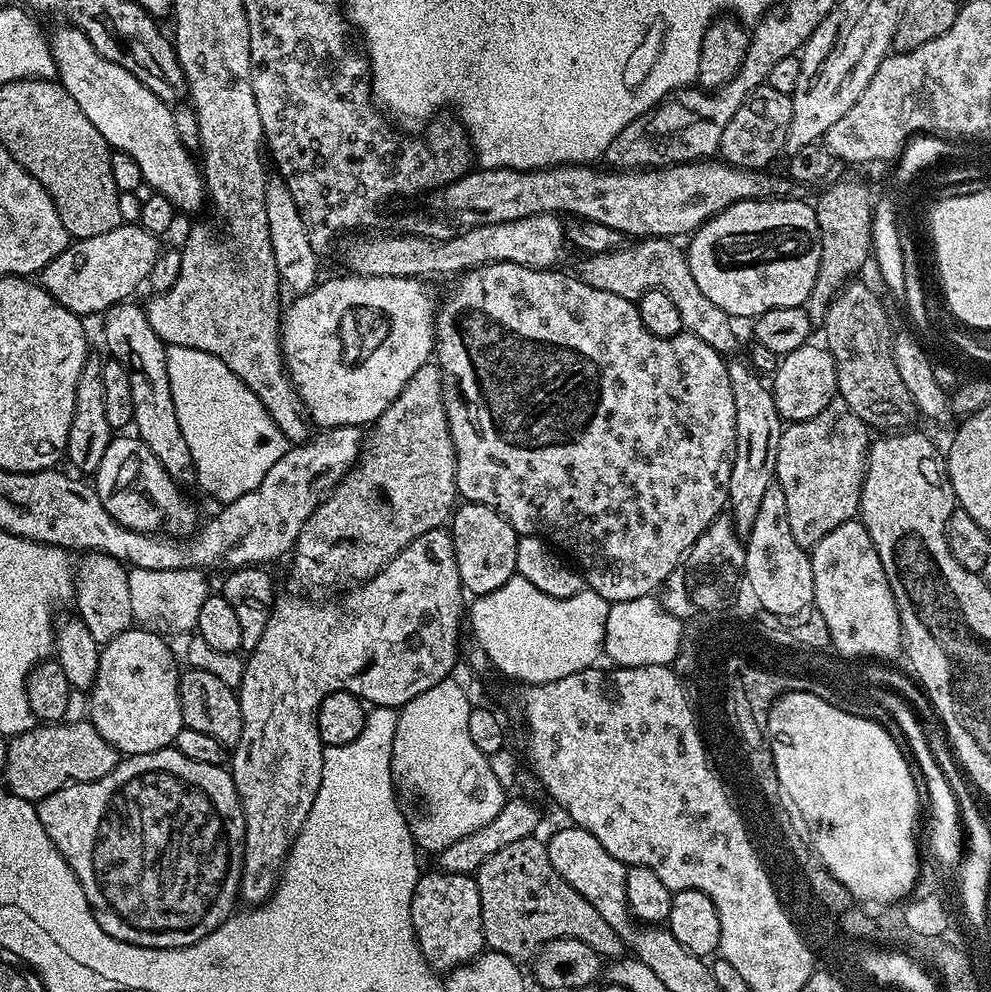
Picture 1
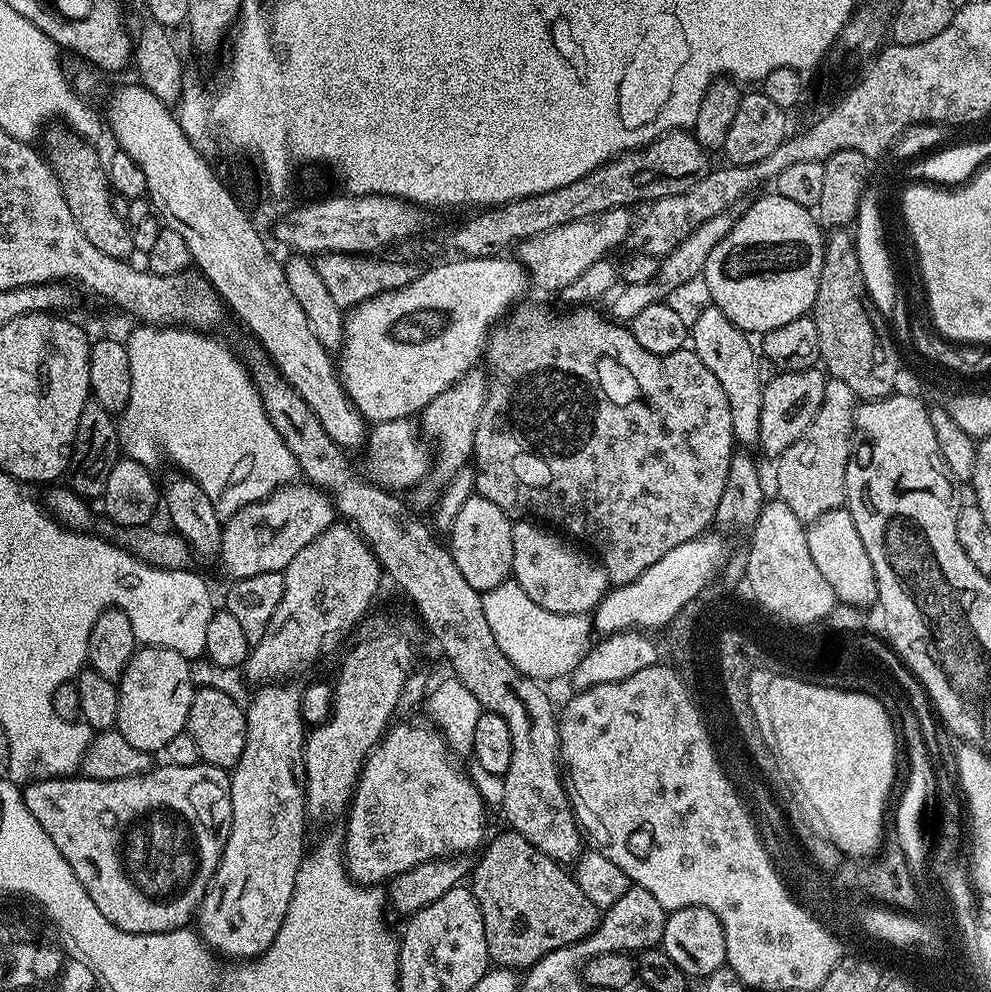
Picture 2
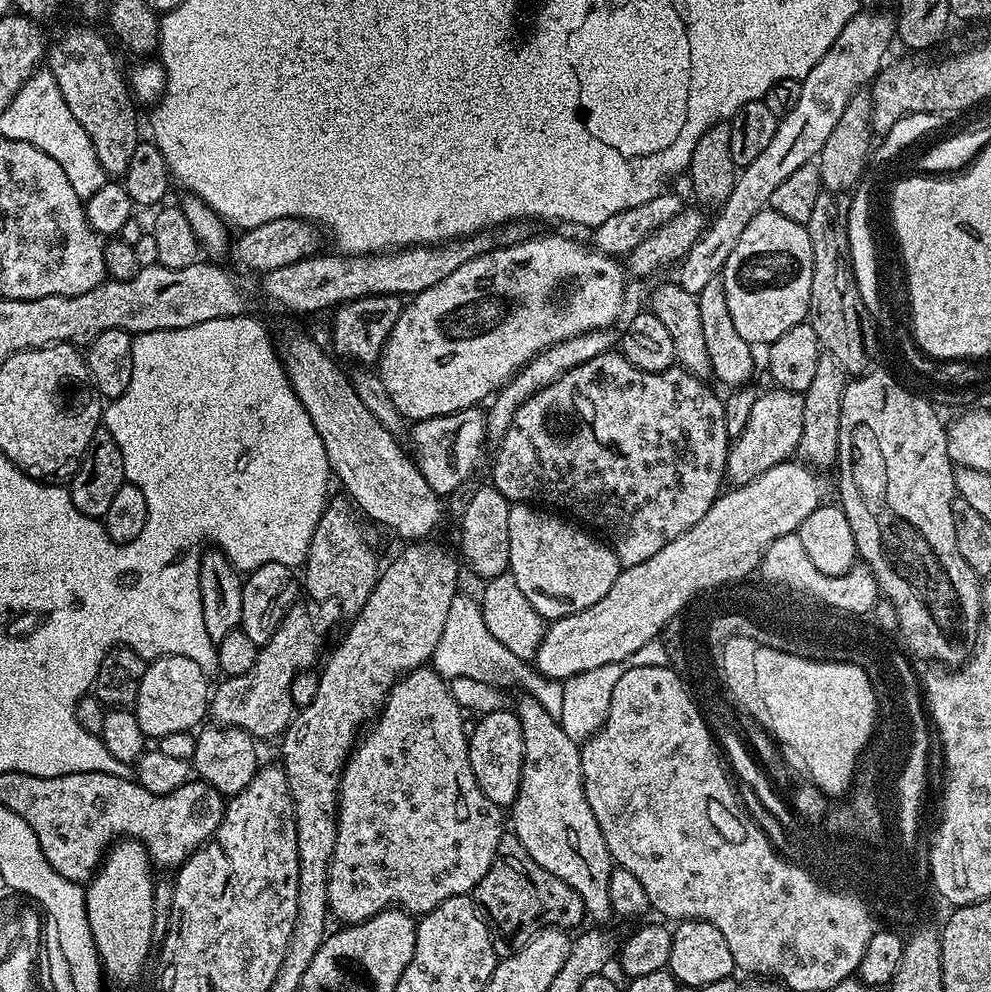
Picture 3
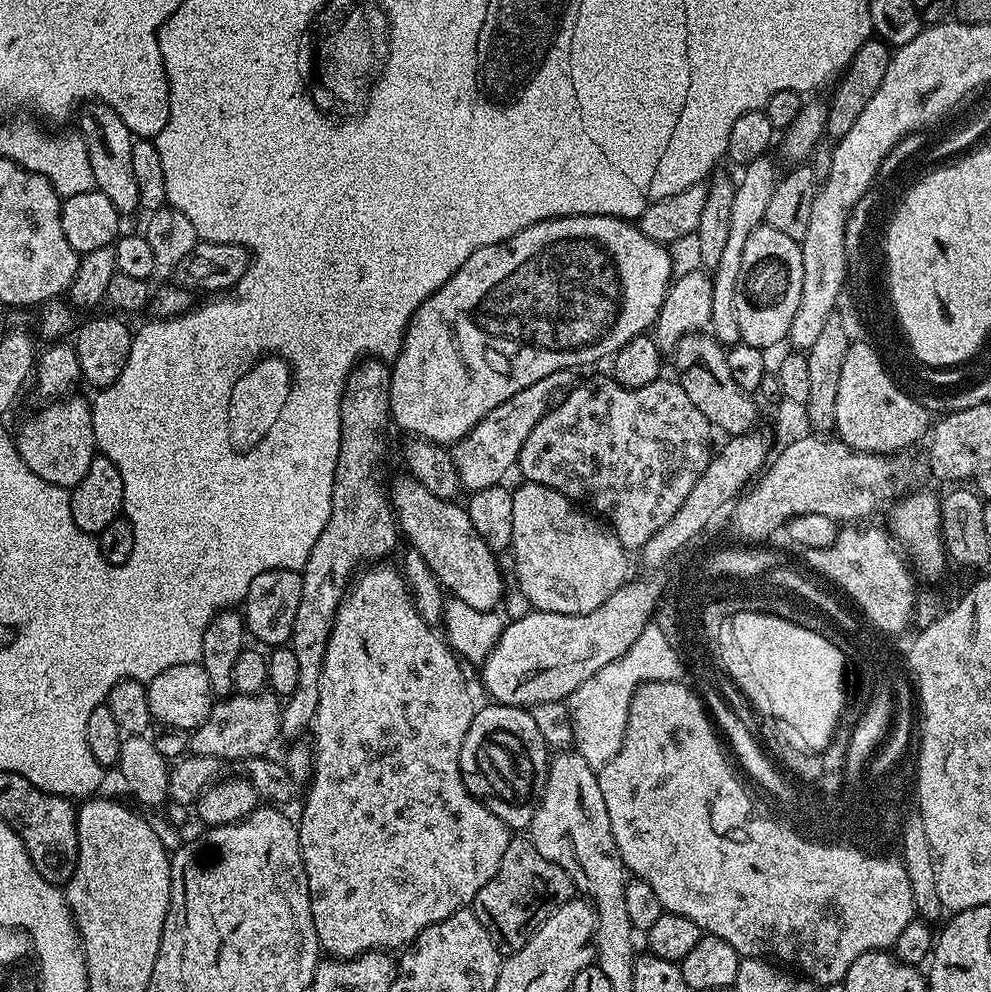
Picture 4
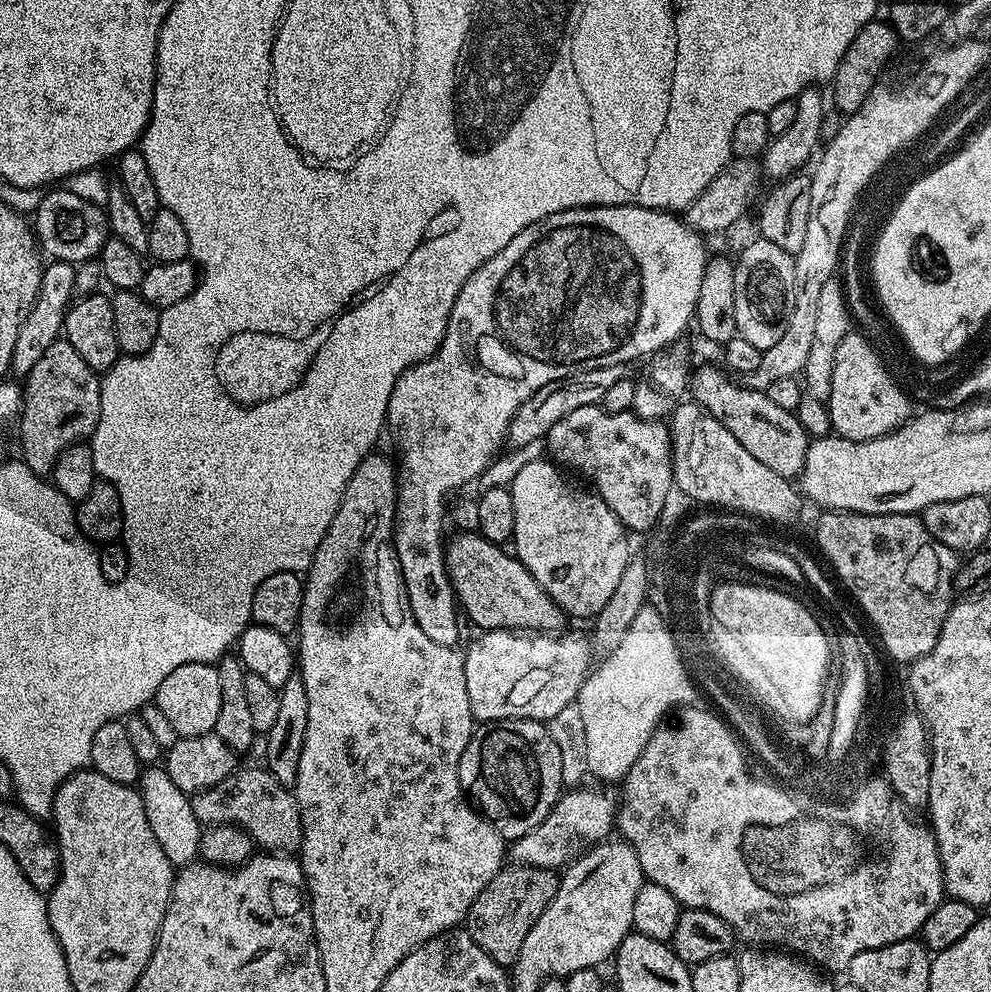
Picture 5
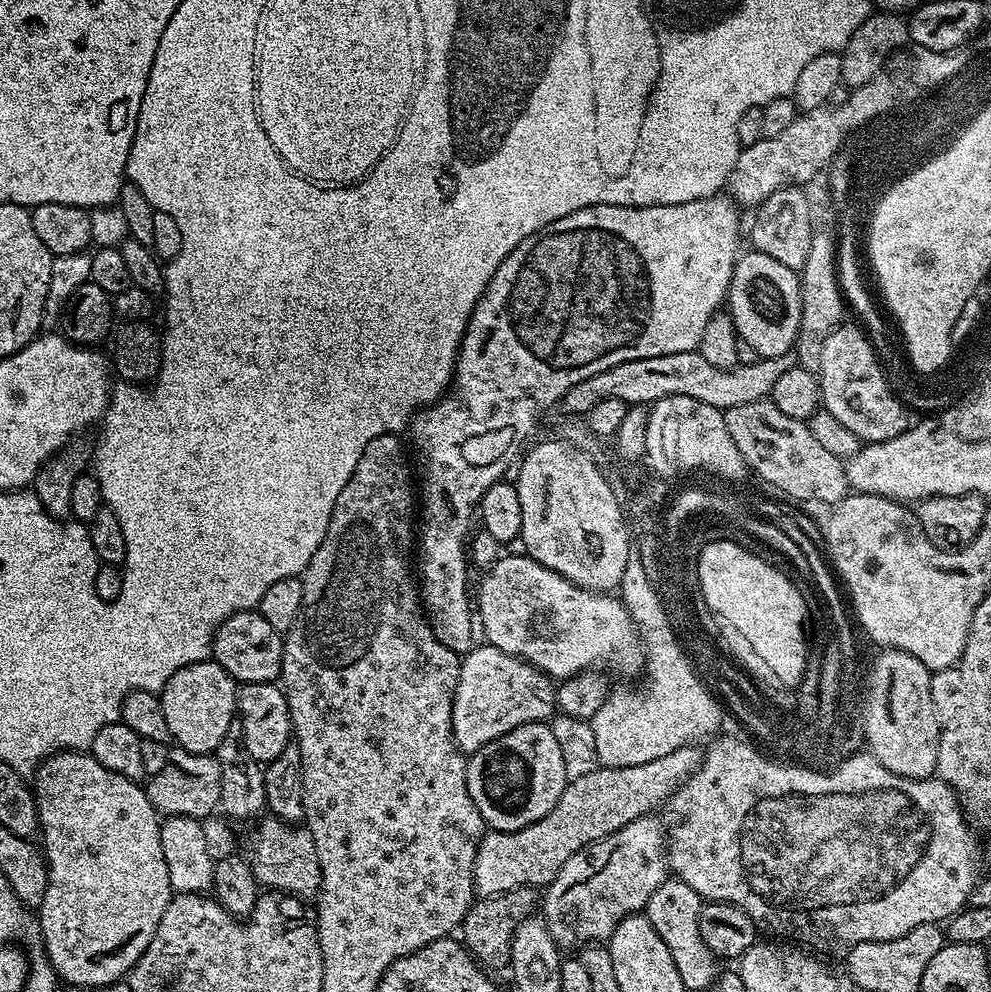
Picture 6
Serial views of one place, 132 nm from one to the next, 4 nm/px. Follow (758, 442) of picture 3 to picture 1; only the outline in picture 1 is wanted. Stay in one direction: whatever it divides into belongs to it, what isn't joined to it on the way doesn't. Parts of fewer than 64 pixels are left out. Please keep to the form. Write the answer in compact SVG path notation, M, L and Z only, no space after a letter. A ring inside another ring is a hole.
M820 342L803 344L798 346L798 350L790 350L790 354L779 357L779 364L770 376L774 406L784 422L805 420L814 418L814 414L822 414L822 410L826 410L826 406L837 399L837 386L838 370L834 366L834 358Z

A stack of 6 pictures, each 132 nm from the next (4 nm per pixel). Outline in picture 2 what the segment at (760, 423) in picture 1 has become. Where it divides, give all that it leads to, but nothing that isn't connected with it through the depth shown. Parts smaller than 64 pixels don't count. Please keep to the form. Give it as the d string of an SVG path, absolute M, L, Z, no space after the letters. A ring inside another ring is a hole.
M714 306L707 307L697 314L696 321L694 319L691 321L691 351L695 352L698 358L702 358L702 366L706 366L710 370L710 374L714 374L714 378L718 378L718 386L722 386L722 390L726 390L726 402L730 402L730 422L735 443L740 446L759 445L764 385L760 384L757 377L757 367L755 366L757 349L752 349L752 344L748 341L751 340L749 333L734 326L734 322L730 322L730 318L726 318L726 314L722 314L722 310L718 310Z

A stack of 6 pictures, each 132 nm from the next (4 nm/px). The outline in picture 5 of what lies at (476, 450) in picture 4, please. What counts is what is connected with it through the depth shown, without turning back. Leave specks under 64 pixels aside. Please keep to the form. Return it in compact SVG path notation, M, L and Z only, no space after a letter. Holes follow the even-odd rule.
M623 364L598 366L542 386L542 390L535 392L512 419L512 425L508 427L507 443L509 445L512 443L516 448L524 448L527 444L534 443L535 440L543 441L547 437L548 431L554 426L554 422L559 422L561 418L566 418L566 414L579 410L582 406L600 404L606 390L610 390L610 386L614 386L614 382L625 379L625 376L626 368Z

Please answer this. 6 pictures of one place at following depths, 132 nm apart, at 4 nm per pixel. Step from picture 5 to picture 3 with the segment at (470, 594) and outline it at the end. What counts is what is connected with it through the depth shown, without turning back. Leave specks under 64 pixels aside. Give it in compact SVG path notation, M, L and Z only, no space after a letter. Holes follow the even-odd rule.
M292 336L288 341L285 342L284 348L282 344L282 359L284 362L284 370L288 373L288 381L290 386L294 390L294 394L298 398L298 402L302 402L302 406L306 410L306 414L310 414L310 422L314 422L314 430L318 434L318 438L322 438L322 446L326 446L326 458L328 459L328 466L333 477L336 476L340 479L341 484L352 494L350 495L350 500L353 505L361 513L365 512L370 519L374 520L376 523L381 524L384 528L389 528L392 532L397 532L398 535L404 539L404 542L420 542L428 536L436 527L440 524L440 519L444 516L444 508L442 505L442 497L438 495L434 489L430 486L430 482L426 482L426 478L422 478L420 473L420 467L416 465L415 459L411 455L408 456L406 453L400 449L401 441L397 437L390 434L390 430L386 430L386 426L382 426L382 422L378 422L378 418L374 418L374 414L370 414L370 410L366 410L366 406L362 406L362 398L358 398L358 394L354 394L354 386L352 385L351 379L339 368L341 365L337 363L331 355L327 356L318 345L312 340L307 340L304 336Z

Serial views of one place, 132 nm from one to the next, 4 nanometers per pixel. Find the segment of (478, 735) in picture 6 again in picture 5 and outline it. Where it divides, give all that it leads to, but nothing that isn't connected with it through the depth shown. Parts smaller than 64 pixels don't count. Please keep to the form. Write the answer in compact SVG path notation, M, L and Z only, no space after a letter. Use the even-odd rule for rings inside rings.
M484 630L479 635L468 652L463 653L466 694L470 694L470 710L476 722L547 722L574 703L593 663L594 648L589 637L576 632L564 636L525 634L520 630Z

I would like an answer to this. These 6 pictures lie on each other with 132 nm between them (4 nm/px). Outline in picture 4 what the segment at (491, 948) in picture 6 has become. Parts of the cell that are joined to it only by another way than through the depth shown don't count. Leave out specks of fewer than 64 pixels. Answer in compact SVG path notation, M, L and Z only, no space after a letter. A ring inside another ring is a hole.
M516 834L506 846L506 854L502 854L502 862L498 862L498 870L471 902L471 910L486 926L490 938L505 953L511 954L522 950L522 946L532 933L543 924L546 917L556 912L563 904L573 899L574 889L570 874L562 870L562 866L554 866L532 845L531 839Z

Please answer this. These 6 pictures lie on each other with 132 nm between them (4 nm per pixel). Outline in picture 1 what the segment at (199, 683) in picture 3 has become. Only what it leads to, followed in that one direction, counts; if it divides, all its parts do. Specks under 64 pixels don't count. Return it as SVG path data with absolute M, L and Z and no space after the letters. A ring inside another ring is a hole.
M133 626L101 647L98 678L87 697L87 715L98 734L102 734L102 738L106 738L106 742L110 742L110 746L114 746L117 753L124 756L150 754L175 745L178 730L184 727L180 705L181 669L176 668L176 656L164 640L167 639L155 630Z

